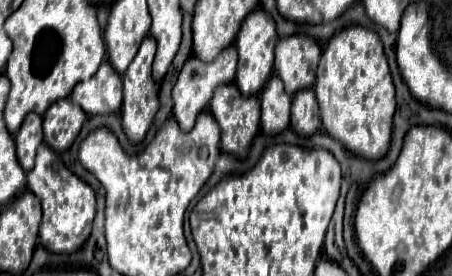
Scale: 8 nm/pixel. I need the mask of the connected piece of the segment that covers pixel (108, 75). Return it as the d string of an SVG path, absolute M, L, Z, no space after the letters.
M105 60L95 76L75 84L71 100L75 100L87 114L109 114L119 110L123 102L121 74L117 74Z

